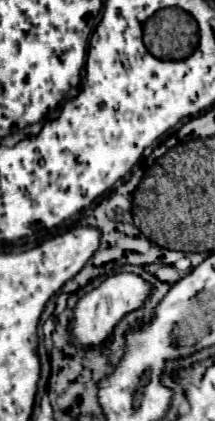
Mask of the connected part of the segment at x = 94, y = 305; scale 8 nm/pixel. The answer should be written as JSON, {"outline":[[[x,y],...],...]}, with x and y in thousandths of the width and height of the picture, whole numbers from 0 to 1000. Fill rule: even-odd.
{"outline":[[[544,646],[530,656],[493,660],[456,684],[437,684],[428,694],[391,698],[363,713],[363,722],[344,732],[344,760],[335,760],[344,812],[372,822],[456,827],[465,817],[484,817],[512,803],[521,779],[549,770],[549,760],[577,746],[651,732],[688,703],[698,703],[698,679],[633,651]]]}

